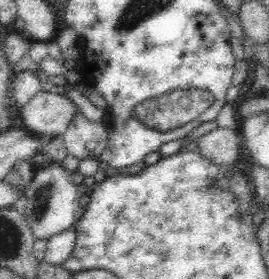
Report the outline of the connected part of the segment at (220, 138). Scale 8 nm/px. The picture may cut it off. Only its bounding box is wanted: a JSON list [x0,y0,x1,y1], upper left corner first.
[195,126,243,168]

